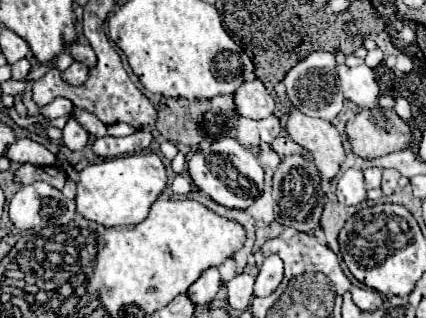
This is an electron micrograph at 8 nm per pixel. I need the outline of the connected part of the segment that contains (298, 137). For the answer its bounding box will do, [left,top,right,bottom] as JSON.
[280,94,346,176]

